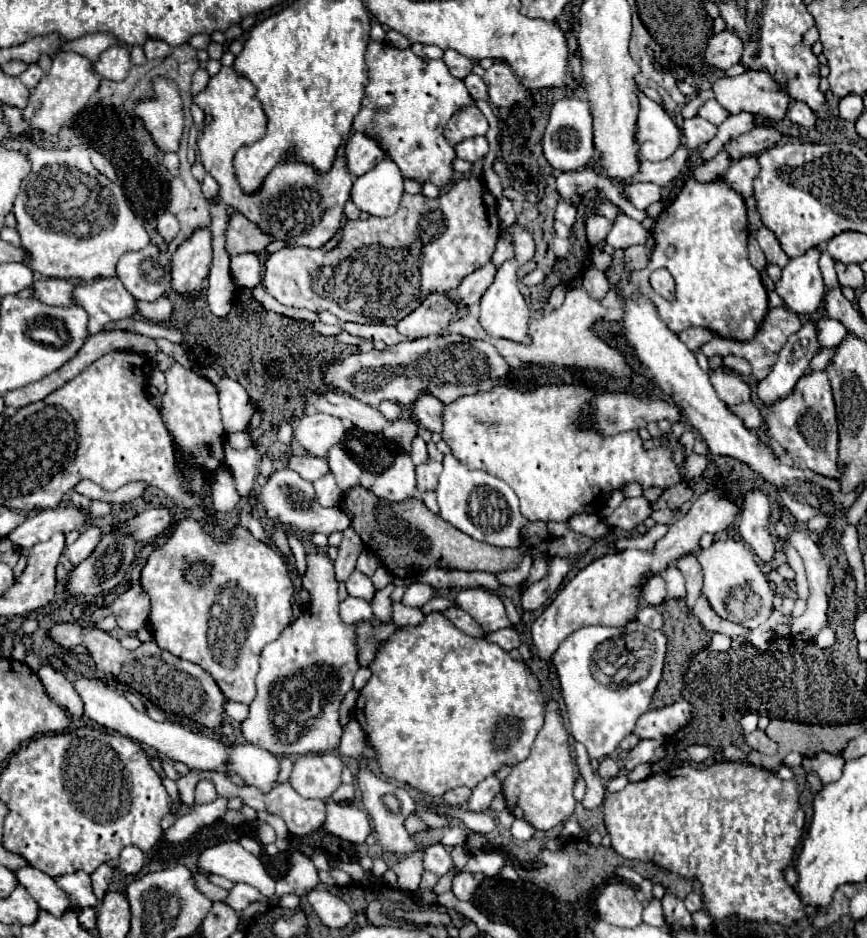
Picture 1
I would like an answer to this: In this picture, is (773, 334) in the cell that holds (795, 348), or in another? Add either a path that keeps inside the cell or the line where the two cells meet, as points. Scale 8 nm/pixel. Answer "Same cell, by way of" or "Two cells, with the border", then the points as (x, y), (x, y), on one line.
Two cells, with the border (756, 383), (764, 380), (771, 373), (775, 362), (778, 360), (781, 348), (787, 343), (789, 336), (801, 329), (803, 320)

